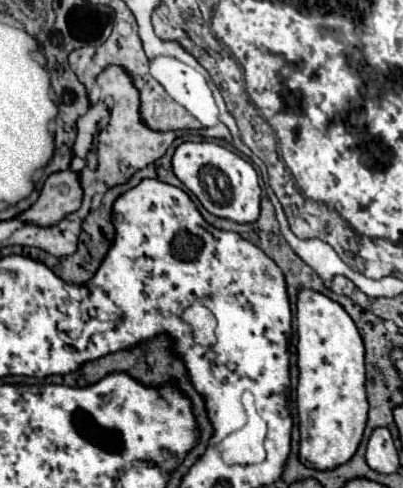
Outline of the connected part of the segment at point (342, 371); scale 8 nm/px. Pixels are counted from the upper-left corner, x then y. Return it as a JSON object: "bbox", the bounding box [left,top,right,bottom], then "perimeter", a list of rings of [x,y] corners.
{"bbox":[296,288,368,472],"perimeter":[[[300,288],[296,304],[300,462],[306,468],[326,472],[346,464],[364,434],[368,416],[364,344],[350,314],[328,296]]]}

